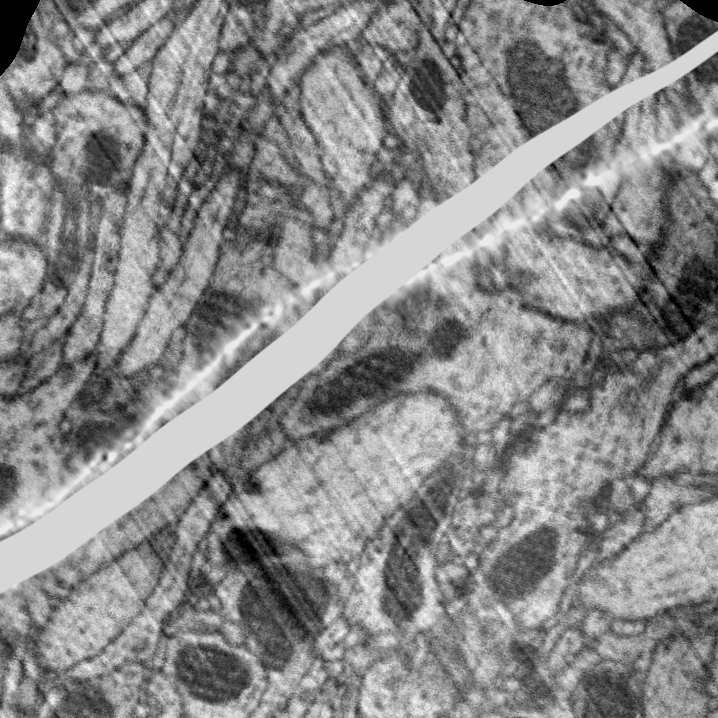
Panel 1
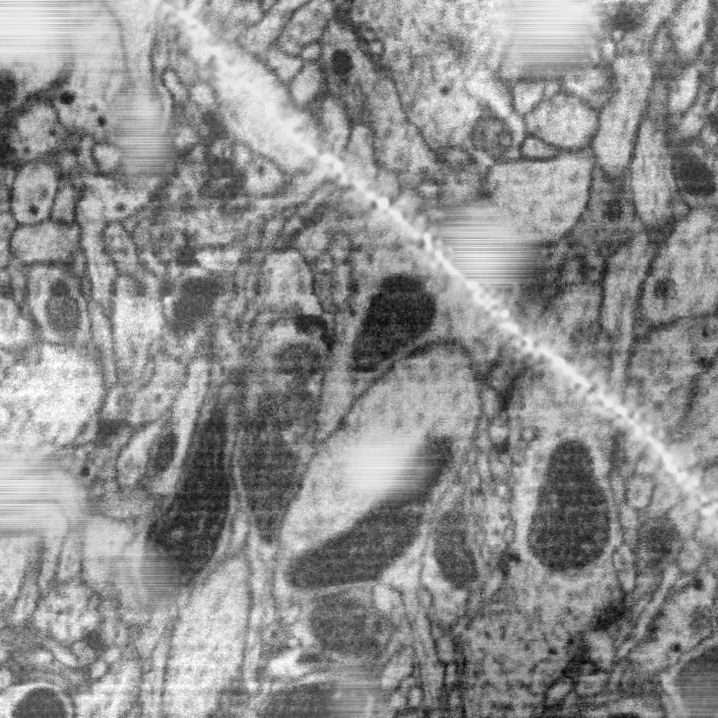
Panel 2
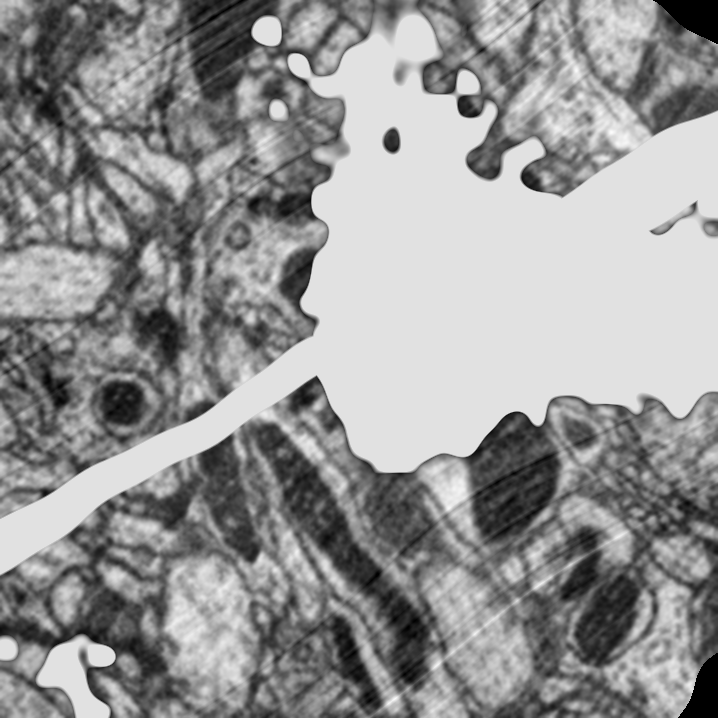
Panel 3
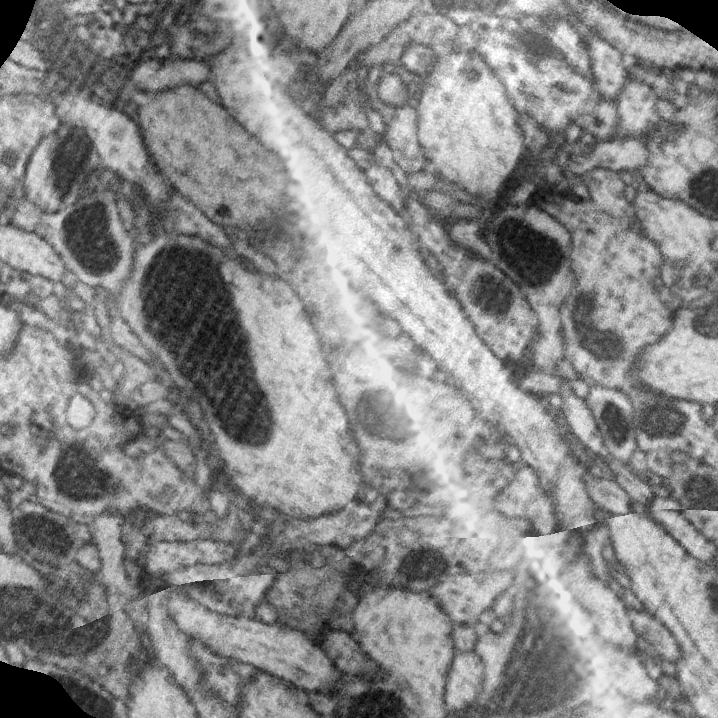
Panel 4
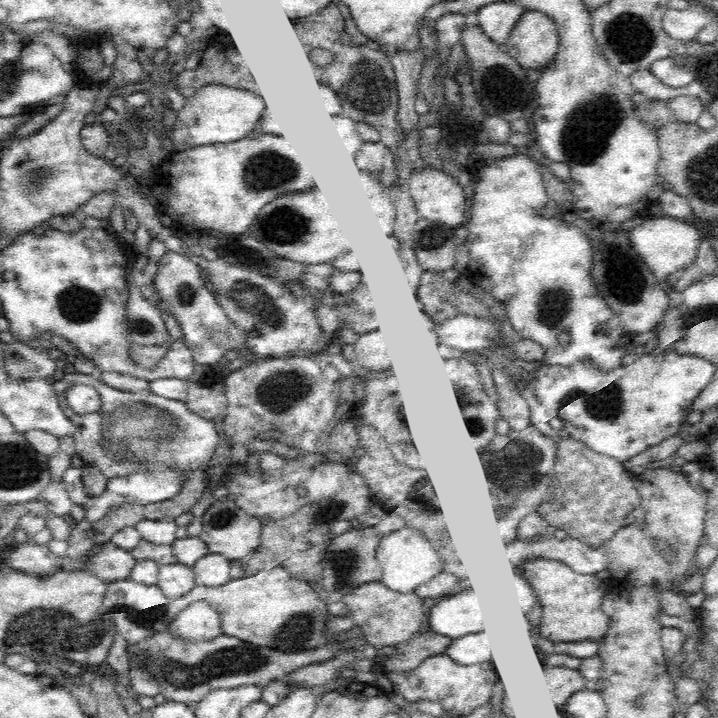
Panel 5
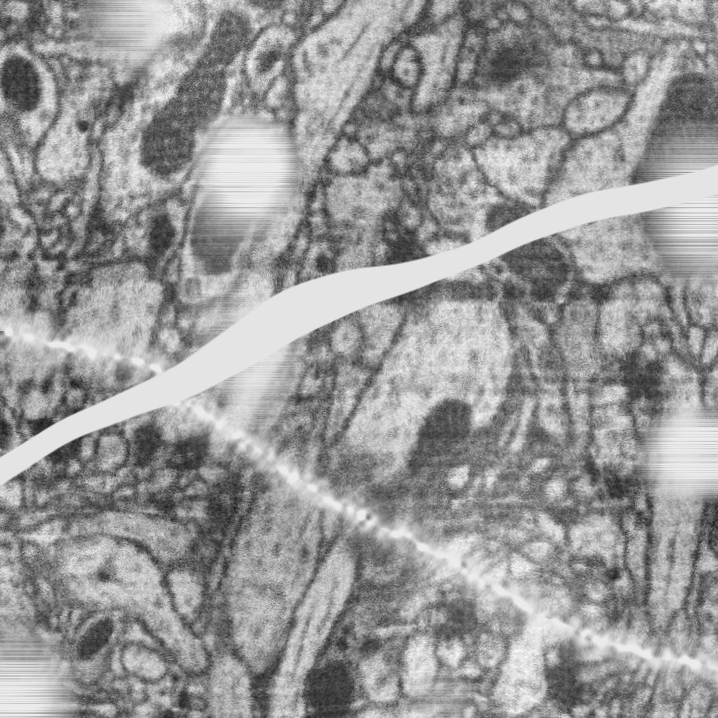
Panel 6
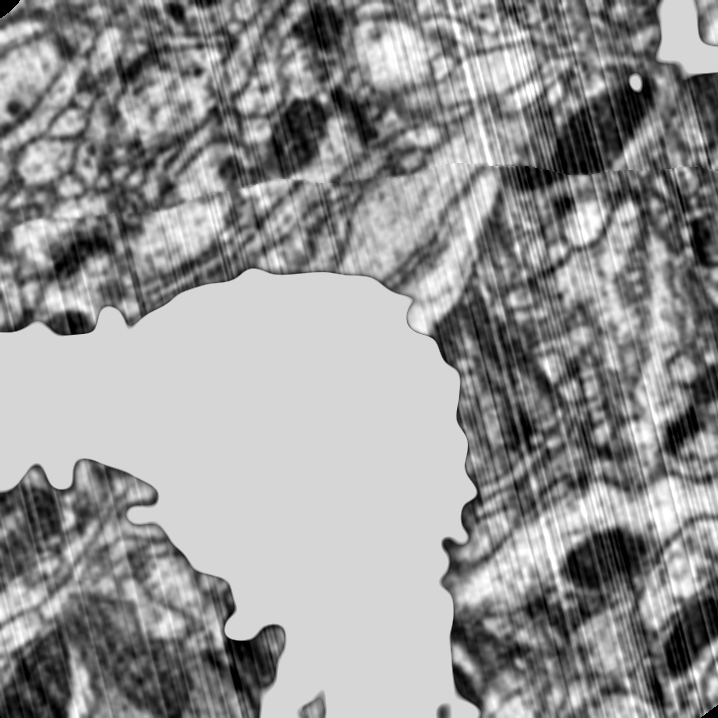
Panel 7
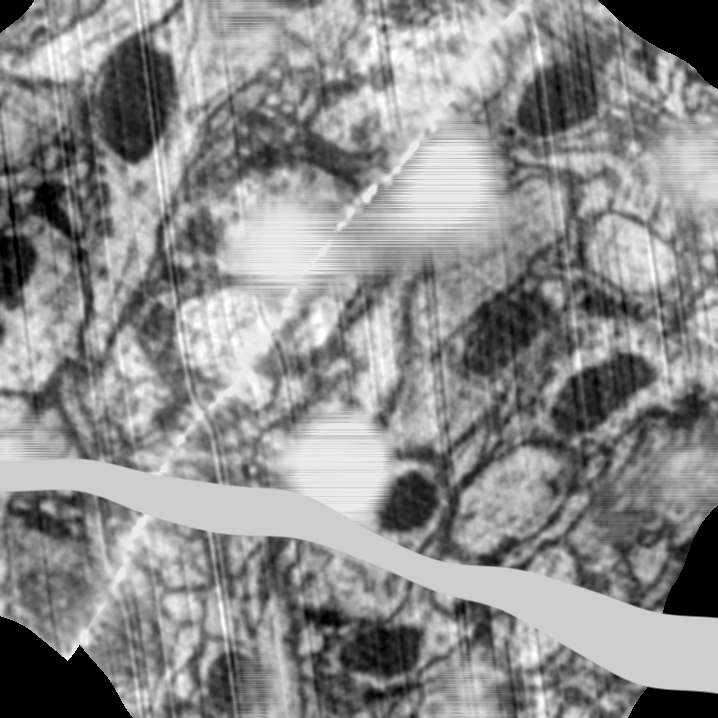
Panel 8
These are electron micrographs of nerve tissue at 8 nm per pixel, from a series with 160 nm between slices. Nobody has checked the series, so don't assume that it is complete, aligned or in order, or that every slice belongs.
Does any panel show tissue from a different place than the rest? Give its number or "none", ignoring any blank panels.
5

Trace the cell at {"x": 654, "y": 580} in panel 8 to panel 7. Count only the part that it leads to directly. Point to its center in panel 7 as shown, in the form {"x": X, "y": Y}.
{"x": 72, "y": 123}

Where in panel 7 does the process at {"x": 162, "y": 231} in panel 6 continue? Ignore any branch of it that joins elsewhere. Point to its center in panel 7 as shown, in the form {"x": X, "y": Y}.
{"x": 156, "y": 180}

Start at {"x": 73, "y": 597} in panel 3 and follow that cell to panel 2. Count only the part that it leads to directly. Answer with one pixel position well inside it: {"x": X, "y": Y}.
{"x": 54, "y": 241}

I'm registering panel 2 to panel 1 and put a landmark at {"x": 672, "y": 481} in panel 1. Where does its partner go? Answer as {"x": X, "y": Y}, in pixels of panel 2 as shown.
{"x": 654, "y": 353}

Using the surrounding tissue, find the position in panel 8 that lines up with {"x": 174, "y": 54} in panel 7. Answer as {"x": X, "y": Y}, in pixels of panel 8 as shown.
{"x": 694, "y": 495}

